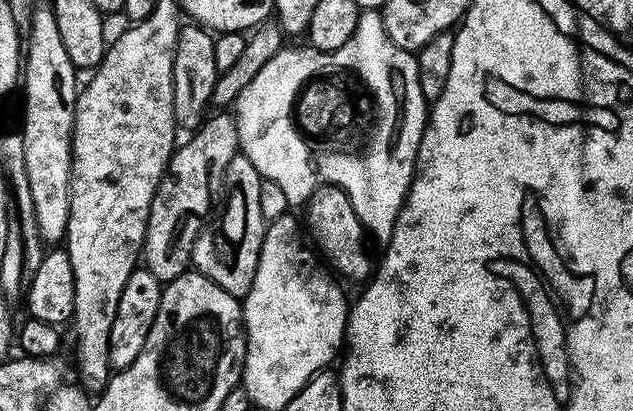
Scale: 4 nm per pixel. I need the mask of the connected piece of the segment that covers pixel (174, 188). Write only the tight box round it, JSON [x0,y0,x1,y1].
[140,111,240,283]

